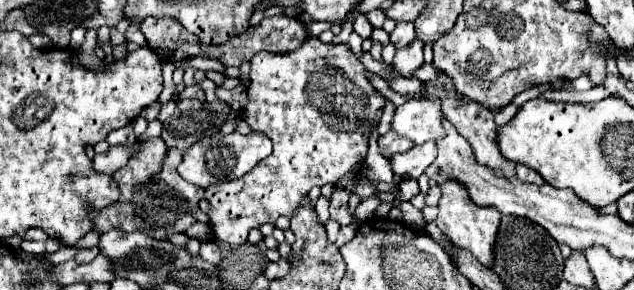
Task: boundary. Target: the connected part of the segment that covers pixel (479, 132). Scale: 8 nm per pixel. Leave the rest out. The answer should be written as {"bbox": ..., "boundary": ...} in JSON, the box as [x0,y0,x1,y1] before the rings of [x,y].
{"bbox":[424,69,516,177],"boundary":[[[436,69],[436,81],[426,81],[424,85],[426,85],[428,97],[442,101],[442,113],[446,115],[446,119],[458,129],[458,133],[462,133],[462,137],[466,137],[466,139],[470,141],[478,163],[492,167],[492,169],[494,169],[498,175],[502,175],[502,177],[514,177],[514,173],[516,173],[516,163],[506,161],[506,159],[500,155],[500,151],[498,151],[498,145],[496,145],[496,123],[494,123],[492,111],[486,109],[486,107],[480,105],[480,103],[464,101],[464,95],[460,95],[460,91],[458,91],[458,89],[454,87],[454,83],[452,83],[452,77],[448,77],[446,73],[442,73],[442,71],[438,71],[438,69]]]}

